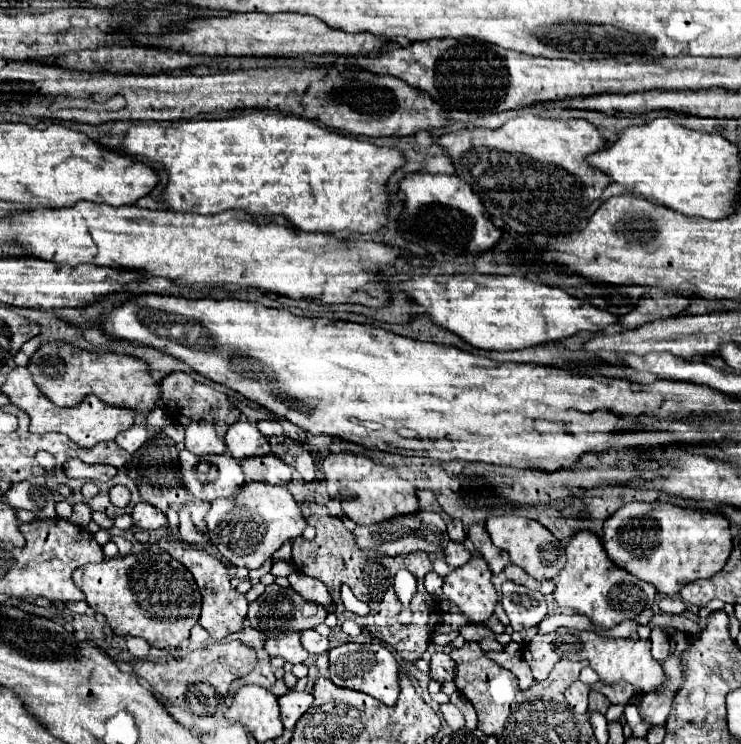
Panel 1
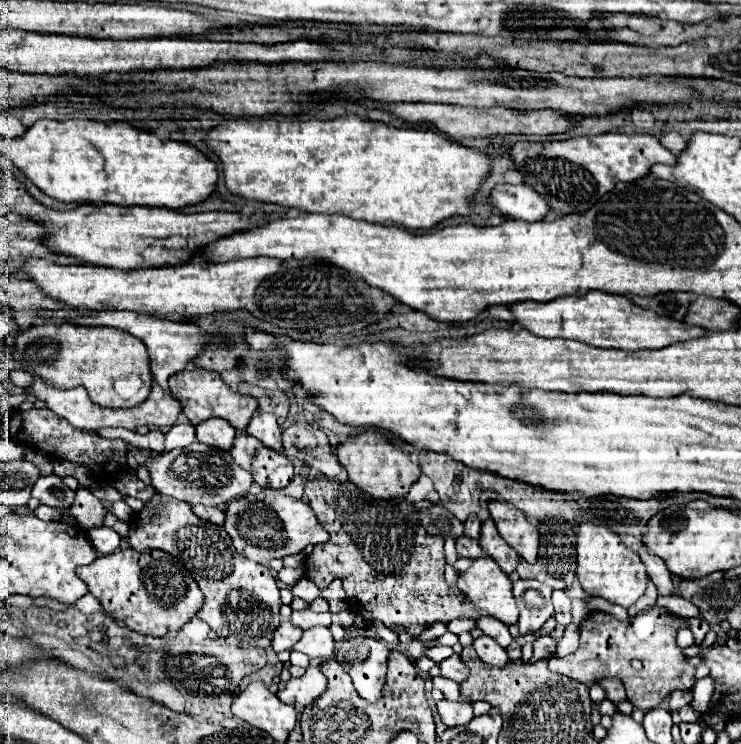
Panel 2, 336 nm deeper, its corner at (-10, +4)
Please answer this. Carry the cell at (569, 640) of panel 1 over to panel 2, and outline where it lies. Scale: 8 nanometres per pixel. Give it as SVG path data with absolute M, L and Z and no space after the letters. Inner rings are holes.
M659 607L647 609L625 623L617 621L613 615L596 611L581 625L579 649L565 657L549 657L549 669L583 685L593 685L603 679L619 679L627 689L627 699L641 711L649 711L659 707L659 703L675 689L685 691L693 687L695 667L687 665L687 659L675 641L679 627L683 627L683 621L675 621ZM631 659L639 659L643 669L631 669Z

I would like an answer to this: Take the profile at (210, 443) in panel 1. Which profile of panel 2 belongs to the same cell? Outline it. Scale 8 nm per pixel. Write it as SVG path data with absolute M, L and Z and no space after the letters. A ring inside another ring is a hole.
M207 419L197 425L197 441L205 445L213 445L217 449L229 451L237 437L237 429L229 425L225 419Z

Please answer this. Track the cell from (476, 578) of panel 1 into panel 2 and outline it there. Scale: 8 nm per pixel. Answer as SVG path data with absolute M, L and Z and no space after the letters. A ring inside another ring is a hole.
M491 557L475 559L467 571L459 573L457 587L483 613L503 621L505 625L517 623L519 613L511 593L511 579Z

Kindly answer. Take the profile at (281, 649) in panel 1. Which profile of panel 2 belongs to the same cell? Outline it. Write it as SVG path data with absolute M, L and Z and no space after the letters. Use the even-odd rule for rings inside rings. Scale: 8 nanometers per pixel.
M281 623L273 633L273 649L277 653L279 651L291 651L293 645L301 639L301 633L303 633L303 629L293 627L291 623Z

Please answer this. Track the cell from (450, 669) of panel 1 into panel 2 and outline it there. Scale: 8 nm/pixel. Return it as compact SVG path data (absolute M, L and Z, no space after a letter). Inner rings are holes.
M451 655L449 659L445 659L445 661L441 661L439 663L439 667L441 667L441 675L443 677L447 677L447 679L451 679L451 681L455 681L455 683L463 683L467 677L469 677L469 671L467 671L467 665L461 661L461 657L459 655Z

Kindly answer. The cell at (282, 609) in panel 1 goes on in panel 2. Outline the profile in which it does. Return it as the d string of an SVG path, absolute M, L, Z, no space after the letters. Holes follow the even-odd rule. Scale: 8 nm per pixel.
M311 609L293 611L291 623L293 623L295 627L301 627L301 629L309 629L309 627L315 627L315 625L329 627L329 625L331 625L331 613L329 613L329 611L325 611L325 613L313 613Z

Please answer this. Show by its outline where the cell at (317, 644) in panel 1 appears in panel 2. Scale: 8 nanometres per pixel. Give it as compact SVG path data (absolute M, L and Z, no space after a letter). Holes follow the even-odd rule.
M311 627L303 631L303 637L295 643L293 649L305 653L311 659L327 659L333 655L333 637L327 627Z

